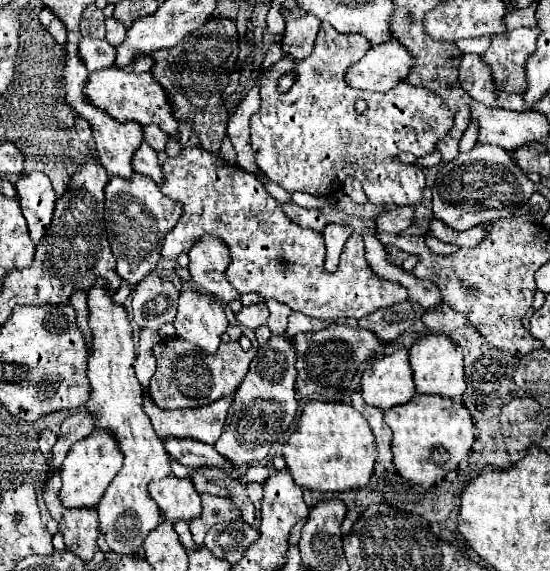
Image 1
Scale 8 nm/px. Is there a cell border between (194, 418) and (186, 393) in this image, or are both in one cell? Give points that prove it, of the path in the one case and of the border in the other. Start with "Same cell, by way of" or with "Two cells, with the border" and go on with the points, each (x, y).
Two cells, with the border (149, 392), (152, 394), (155, 404), (158, 407), (167, 408), (167, 410), (205, 407), (228, 395)

